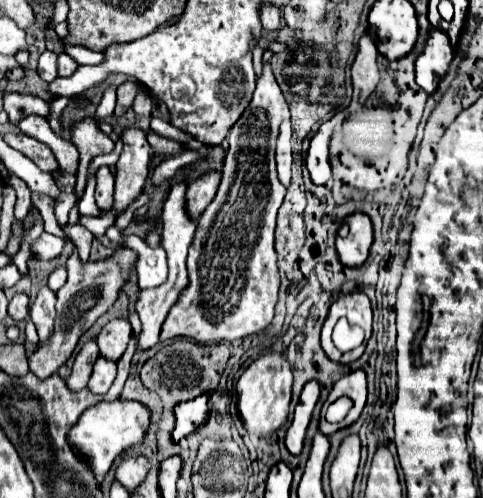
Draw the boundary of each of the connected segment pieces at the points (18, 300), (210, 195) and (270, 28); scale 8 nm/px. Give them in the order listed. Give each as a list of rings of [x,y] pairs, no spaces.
[[[16,294],[16,296],[10,300],[10,304],[8,304],[8,314],[10,314],[16,322],[24,320],[24,318],[28,316],[28,296],[26,296],[26,294]]]
[[[210,170],[188,184],[188,210],[192,212],[192,220],[198,220],[206,206],[214,200],[220,176],[222,176],[220,170]]]
[[[264,8],[264,12],[260,12],[260,18],[266,32],[278,32],[282,28],[282,12],[278,8]]]

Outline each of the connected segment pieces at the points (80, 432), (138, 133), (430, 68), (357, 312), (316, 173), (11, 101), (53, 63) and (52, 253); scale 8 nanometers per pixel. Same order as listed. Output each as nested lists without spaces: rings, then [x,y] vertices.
[[[122,398],[114,402],[100,400],[80,416],[80,420],[72,428],[72,434],[68,434],[68,440],[72,448],[76,448],[76,452],[80,452],[86,460],[92,460],[96,476],[104,478],[104,474],[110,470],[110,466],[122,452],[144,440],[146,430],[150,426],[150,418],[152,418],[150,408],[138,400],[122,400]]]
[[[126,128],[122,132],[124,152],[116,162],[116,182],[114,182],[114,204],[110,212],[120,216],[142,192],[144,180],[148,176],[150,146],[142,130]]]
[[[440,30],[432,32],[422,56],[416,60],[416,84],[426,94],[434,94],[440,80],[446,76],[452,58],[454,50],[448,44],[448,36],[444,36]]]
[[[362,292],[344,294],[338,300],[332,302],[328,318],[338,320],[340,316],[346,316],[352,326],[360,326],[366,336],[372,332],[372,310],[370,310],[370,299]]]
[[[328,120],[326,124],[320,126],[320,130],[314,134],[310,148],[308,148],[308,156],[306,156],[306,168],[310,172],[310,178],[314,184],[328,184],[328,180],[332,178],[332,168],[330,168],[330,136],[340,130],[344,120]]]
[[[4,92],[4,110],[10,116],[10,122],[14,126],[18,126],[18,122],[30,114],[38,114],[38,116],[48,116],[50,108],[48,102],[32,96],[32,94],[8,94]]]
[[[46,50],[40,60],[38,60],[38,74],[42,76],[42,80],[52,82],[58,76],[58,54]]]
[[[44,232],[34,244],[32,244],[32,254],[36,254],[40,260],[52,260],[56,258],[66,244],[66,238],[58,238],[54,234]]]

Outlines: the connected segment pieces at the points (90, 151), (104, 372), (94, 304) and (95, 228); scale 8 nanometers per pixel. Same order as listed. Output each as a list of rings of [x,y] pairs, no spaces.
[[[92,118],[76,124],[74,134],[72,134],[72,142],[74,142],[74,146],[78,146],[80,158],[73,192],[77,195],[83,195],[90,160],[98,154],[110,154],[114,150],[114,142],[110,140],[110,136],[100,132],[100,128],[96,126],[96,122]]]
[[[100,356],[94,364],[94,372],[90,376],[90,382],[88,382],[88,388],[96,394],[104,394],[108,392],[108,388],[112,386],[116,378],[116,362],[114,360],[108,360],[104,356]]]
[[[116,248],[110,258],[96,260],[96,262],[82,262],[78,254],[72,254],[66,262],[68,270],[68,282],[58,290],[56,300],[56,324],[54,324],[54,336],[48,344],[40,344],[36,352],[30,356],[30,372],[34,372],[38,378],[48,378],[52,372],[56,372],[72,354],[74,346],[78,344],[78,338],[84,330],[88,330],[98,316],[102,316],[120,296],[122,288],[128,284],[130,274],[136,266],[138,252],[130,248]]]
[[[104,214],[104,216],[98,216],[98,218],[94,218],[94,216],[80,216],[80,224],[86,226],[94,236],[100,238],[100,236],[104,236],[106,228],[110,224],[114,224],[114,216],[112,214]]]

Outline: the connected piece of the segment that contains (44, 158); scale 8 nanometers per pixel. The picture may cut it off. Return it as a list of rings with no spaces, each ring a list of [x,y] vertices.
[[[22,132],[4,134],[4,140],[8,140],[8,144],[10,144],[12,148],[16,148],[16,150],[24,152],[24,156],[32,158],[32,162],[34,162],[42,172],[54,174],[54,172],[58,172],[58,170],[60,170],[58,160],[54,158],[52,150],[50,150],[46,144],[42,144],[42,142],[34,140],[34,138],[30,138],[30,136],[22,134]]]

